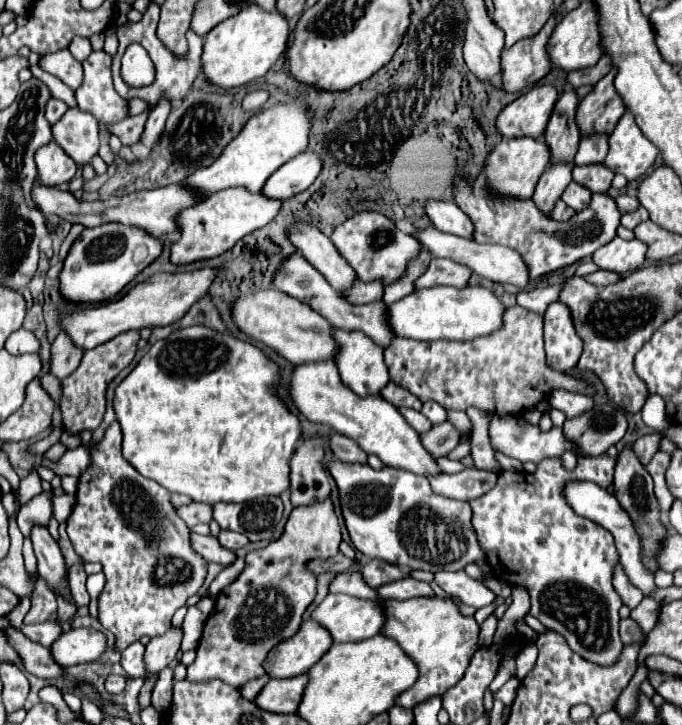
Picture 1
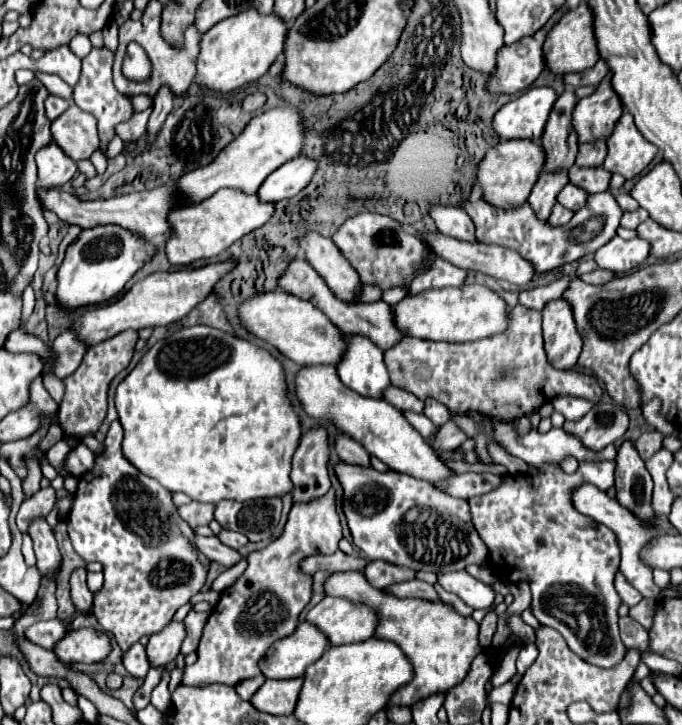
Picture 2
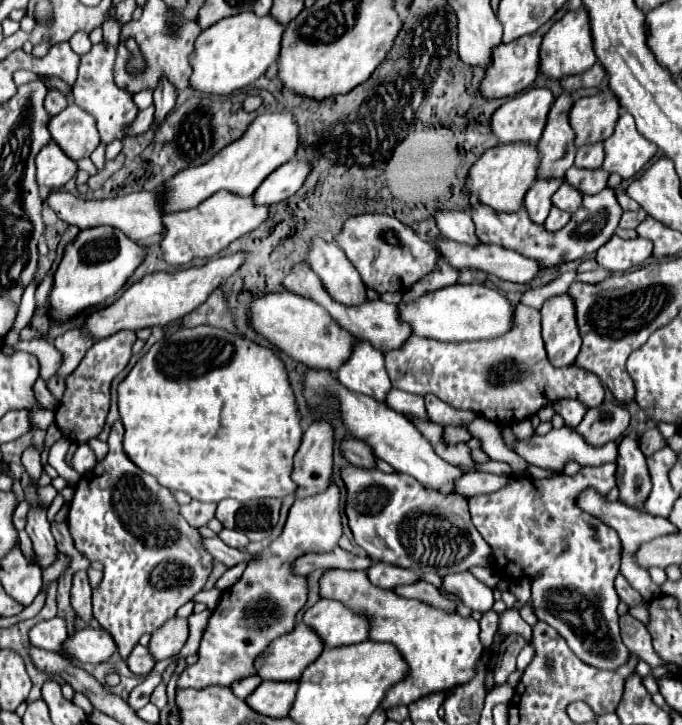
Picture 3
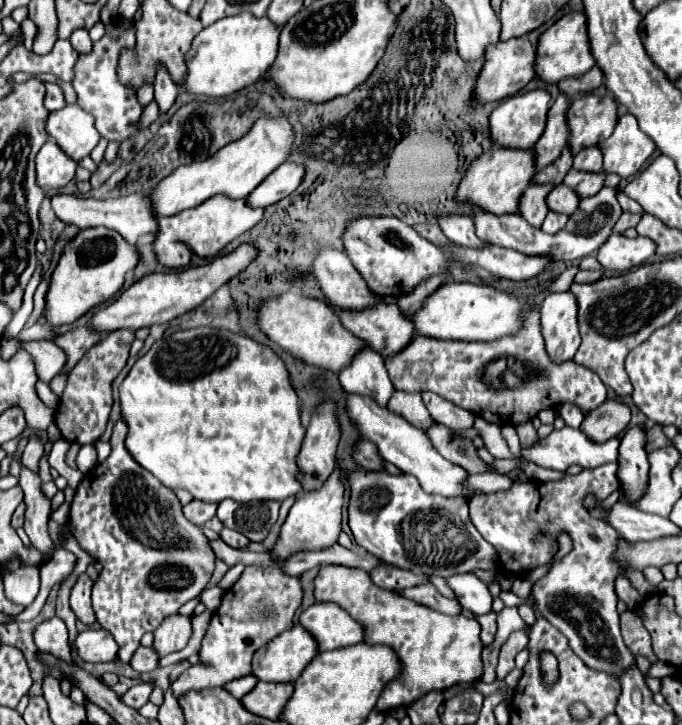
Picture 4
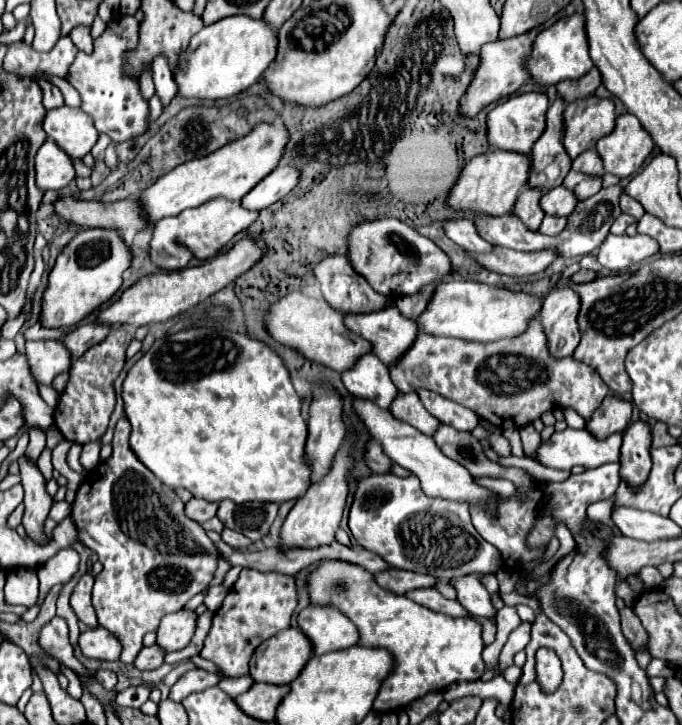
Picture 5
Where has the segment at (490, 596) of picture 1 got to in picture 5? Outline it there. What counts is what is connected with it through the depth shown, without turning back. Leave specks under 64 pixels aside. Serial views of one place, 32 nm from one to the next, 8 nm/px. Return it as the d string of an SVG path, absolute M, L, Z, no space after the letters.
M462 576L450 580L452 586L458 592L460 604L476 618L496 619L496 608L492 606L492 600L488 596L488 590L484 586L478 586L480 580L476 576Z

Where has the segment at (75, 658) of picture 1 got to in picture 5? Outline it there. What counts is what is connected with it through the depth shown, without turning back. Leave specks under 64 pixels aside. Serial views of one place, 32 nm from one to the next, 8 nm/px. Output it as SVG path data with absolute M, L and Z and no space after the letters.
M98 626L92 630L84 630L78 640L84 656L98 658L98 660L120 660L122 644L114 632Z

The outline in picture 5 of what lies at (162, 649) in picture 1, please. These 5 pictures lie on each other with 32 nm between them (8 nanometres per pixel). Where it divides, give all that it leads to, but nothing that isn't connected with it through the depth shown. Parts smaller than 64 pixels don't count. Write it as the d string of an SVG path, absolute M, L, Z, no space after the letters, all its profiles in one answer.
M182 608L178 612L164 616L164 620L156 632L158 634L156 644L160 644L166 652L188 646L194 636L194 630L196 630L196 618L198 618L196 610L188 610L188 608Z

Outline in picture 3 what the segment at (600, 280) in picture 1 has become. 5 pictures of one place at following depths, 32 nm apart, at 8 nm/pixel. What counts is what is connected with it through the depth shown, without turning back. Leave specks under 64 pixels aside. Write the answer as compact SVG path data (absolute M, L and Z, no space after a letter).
M596 268L596 270L592 270L592 272L580 272L578 274L578 280L580 282L600 282L600 280L606 280L610 274L604 270L604 268Z

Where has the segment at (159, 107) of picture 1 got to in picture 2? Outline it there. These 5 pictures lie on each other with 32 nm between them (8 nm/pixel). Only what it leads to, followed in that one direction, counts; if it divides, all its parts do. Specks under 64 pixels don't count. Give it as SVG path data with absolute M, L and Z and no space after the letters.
M160 88L160 92L154 96L154 112L152 112L150 122L148 122L150 138L154 138L158 134L166 116L174 108L174 100L176 100L176 96L172 96L172 92L168 92L168 88Z

